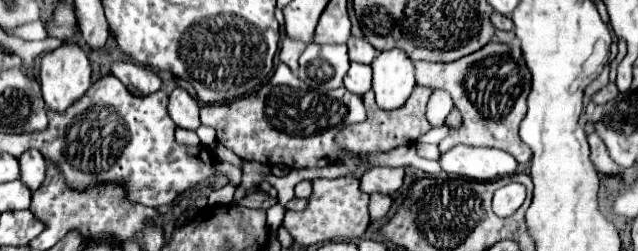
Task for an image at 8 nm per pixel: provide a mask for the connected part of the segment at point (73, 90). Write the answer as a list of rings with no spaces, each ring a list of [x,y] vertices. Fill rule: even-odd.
[[[66,43],[62,47],[46,53],[40,61],[40,85],[42,85],[42,97],[46,101],[46,109],[50,109],[54,113],[64,113],[92,85],[90,61],[88,61],[86,53],[78,45],[66,45]]]

